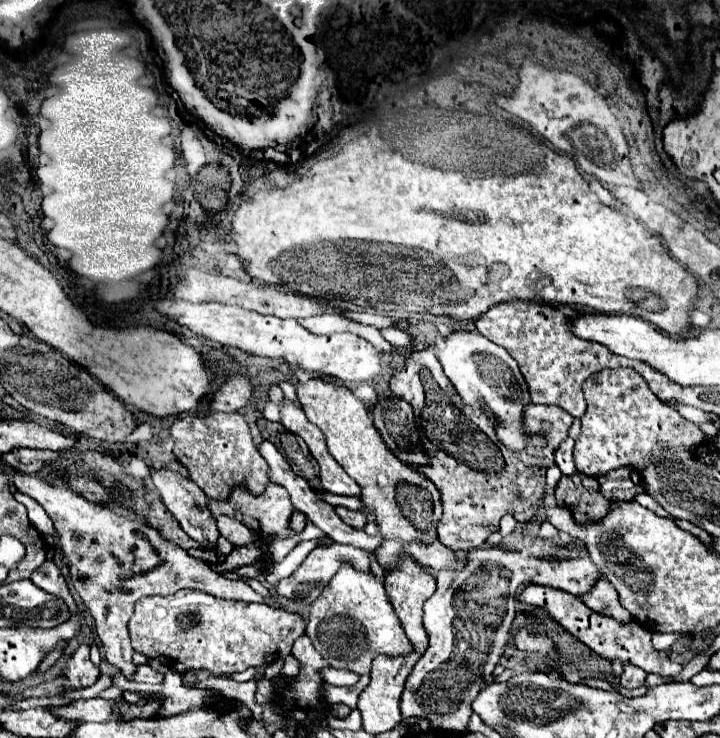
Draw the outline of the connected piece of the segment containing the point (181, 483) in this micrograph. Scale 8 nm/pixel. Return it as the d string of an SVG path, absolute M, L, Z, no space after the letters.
M160 468L160 470L150 470L152 482L158 488L158 492L164 498L166 508L174 514L174 518L178 520L178 524L184 528L184 532L192 538L198 540L204 548L214 548L216 540L220 536L218 528L216 528L216 518L212 516L212 512L208 512L208 504L206 504L206 496L200 490L200 486L196 482L192 482L190 478L182 476L176 470L168 470L168 468Z

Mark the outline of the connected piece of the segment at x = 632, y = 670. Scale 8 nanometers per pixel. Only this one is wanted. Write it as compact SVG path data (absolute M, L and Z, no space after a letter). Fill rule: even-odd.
M624 664L624 672L620 676L620 686L622 688L628 688L628 690L638 688L638 686L644 684L644 680L646 680L646 672L642 668L636 668L632 664Z

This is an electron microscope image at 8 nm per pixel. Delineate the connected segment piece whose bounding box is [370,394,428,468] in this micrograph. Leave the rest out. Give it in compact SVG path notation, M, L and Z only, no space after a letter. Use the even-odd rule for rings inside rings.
M392 394L378 398L370 410L384 444L400 462L412 468L428 464L428 456L420 446L420 432L414 424L412 406L404 398Z

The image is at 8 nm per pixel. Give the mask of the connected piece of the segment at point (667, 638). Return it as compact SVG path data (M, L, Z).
M652 634L652 640L654 640L654 648L660 650L660 652L666 652L668 646L672 644L672 640L680 640L680 634Z

